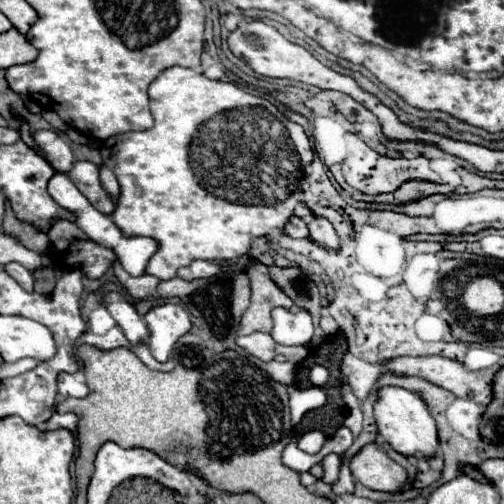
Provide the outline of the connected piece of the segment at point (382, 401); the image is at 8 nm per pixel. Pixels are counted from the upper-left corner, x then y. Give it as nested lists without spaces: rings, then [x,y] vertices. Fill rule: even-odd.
[[[380,387],[378,389],[378,399],[374,403],[374,417],[376,417],[376,425],[378,425],[378,433],[380,437],[390,443],[392,449],[396,449],[398,453],[412,457],[416,451],[424,453],[426,457],[432,457],[436,451],[436,423],[426,407],[426,403],[422,401],[422,397],[418,397],[416,393],[402,389],[402,387]]]

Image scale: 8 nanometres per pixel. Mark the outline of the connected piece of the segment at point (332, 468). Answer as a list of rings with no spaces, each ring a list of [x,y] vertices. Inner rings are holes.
[[[330,453],[330,455],[326,455],[326,457],[320,461],[320,465],[322,465],[322,469],[324,469],[324,477],[322,477],[322,481],[332,485],[332,483],[338,479],[340,457],[338,457],[336,453]]]

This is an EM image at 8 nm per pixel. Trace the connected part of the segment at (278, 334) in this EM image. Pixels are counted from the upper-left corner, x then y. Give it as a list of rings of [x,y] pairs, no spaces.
[[[276,307],[272,309],[272,337],[280,345],[306,345],[314,335],[314,325],[304,307]]]

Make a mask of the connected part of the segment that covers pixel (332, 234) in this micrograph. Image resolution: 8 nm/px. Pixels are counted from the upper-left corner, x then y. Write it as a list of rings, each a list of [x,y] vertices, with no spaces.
[[[314,217],[310,223],[308,223],[308,229],[310,229],[310,239],[328,247],[328,249],[338,249],[338,235],[332,227],[332,223],[324,217]]]

